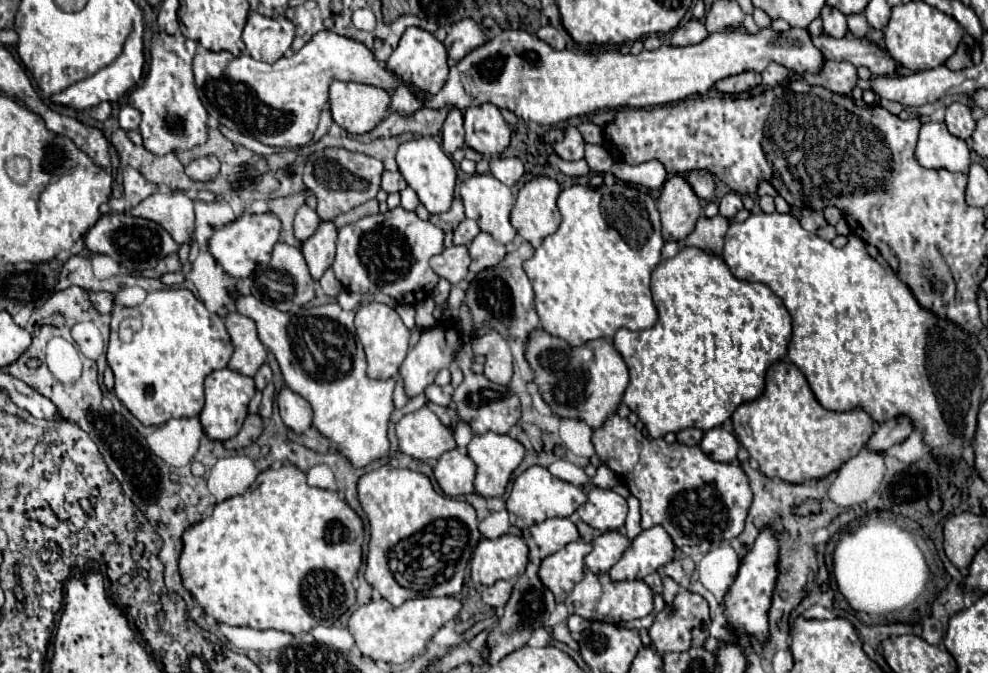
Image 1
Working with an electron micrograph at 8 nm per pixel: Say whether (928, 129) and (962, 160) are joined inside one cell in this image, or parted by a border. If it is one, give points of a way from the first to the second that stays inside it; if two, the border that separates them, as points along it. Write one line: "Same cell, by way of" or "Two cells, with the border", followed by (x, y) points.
Same cell, by way of (961, 160)

